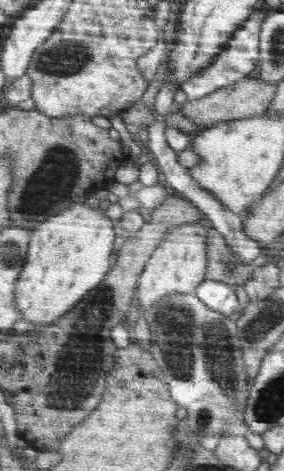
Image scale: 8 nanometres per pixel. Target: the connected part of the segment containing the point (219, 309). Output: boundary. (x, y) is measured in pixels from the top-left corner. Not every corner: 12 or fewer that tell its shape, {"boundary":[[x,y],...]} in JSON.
{"boundary":[[205,279],[194,291],[215,313],[241,308],[228,284]]}

